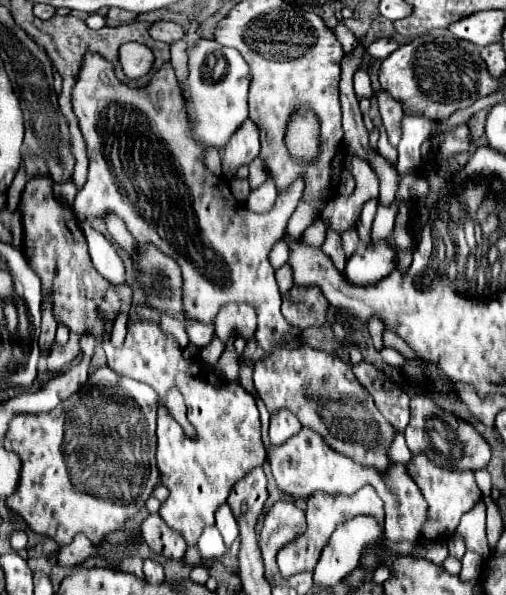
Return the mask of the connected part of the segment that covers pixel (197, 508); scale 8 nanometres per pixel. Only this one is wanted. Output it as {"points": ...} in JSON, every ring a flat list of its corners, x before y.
{"points":[[151,320,129,324,123,348,115,350,107,342,105,354,113,372,149,384,160,398,165,397,169,388,177,388,185,398,187,420,197,430,193,438,185,434,163,404,157,412,157,466,161,482,171,492,167,502,161,504,159,516,167,526,177,530,189,546,195,546,203,530,215,524,215,512,227,500,233,484,251,468,263,466,265,462,261,418,255,400,239,382,219,378,211,366,185,362,173,338,165,336,159,324]]}

